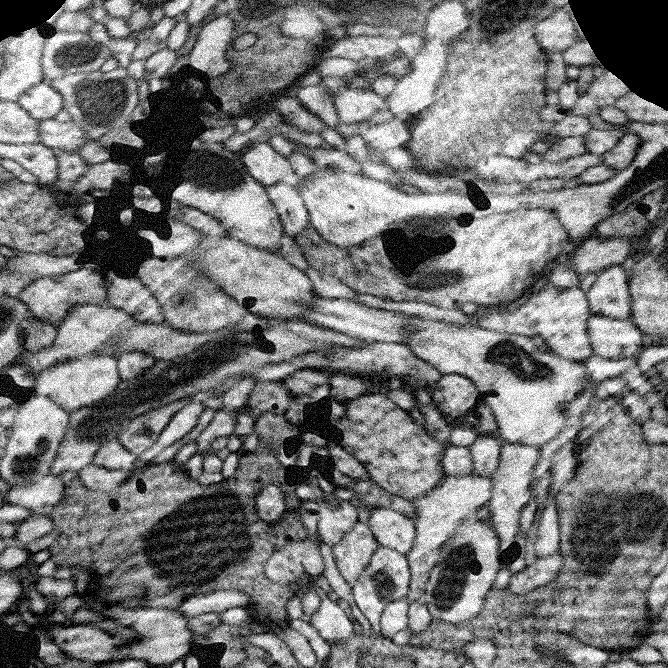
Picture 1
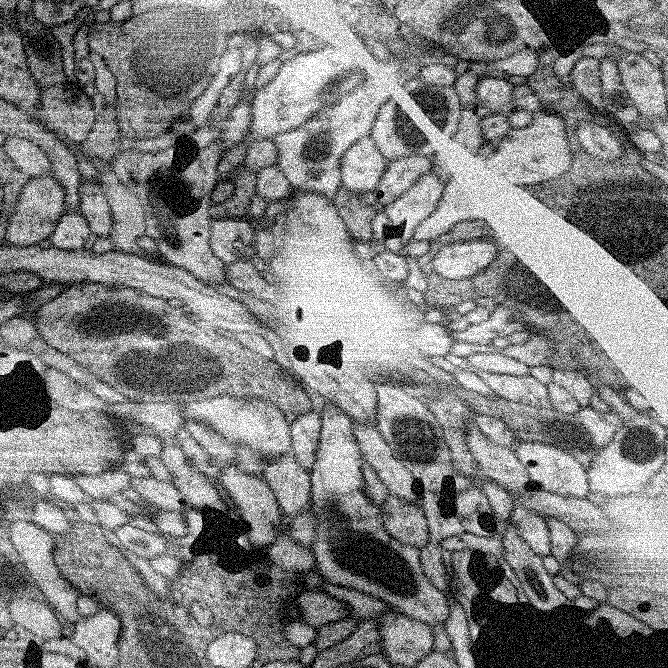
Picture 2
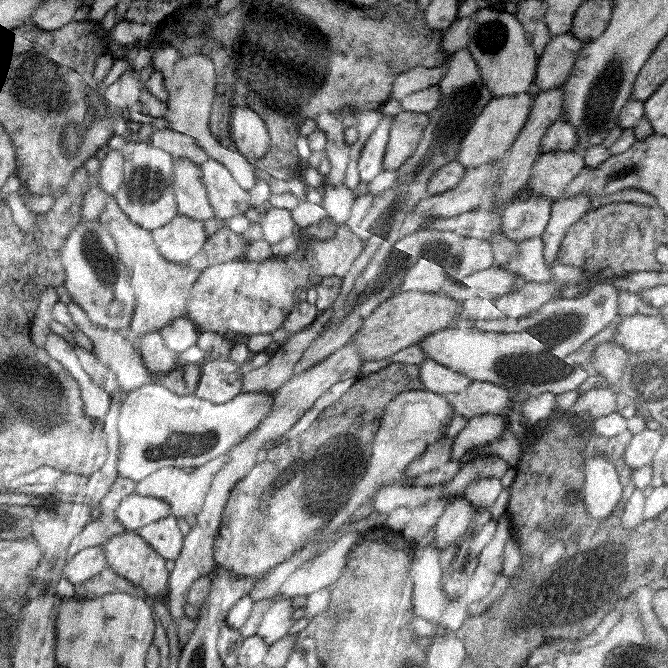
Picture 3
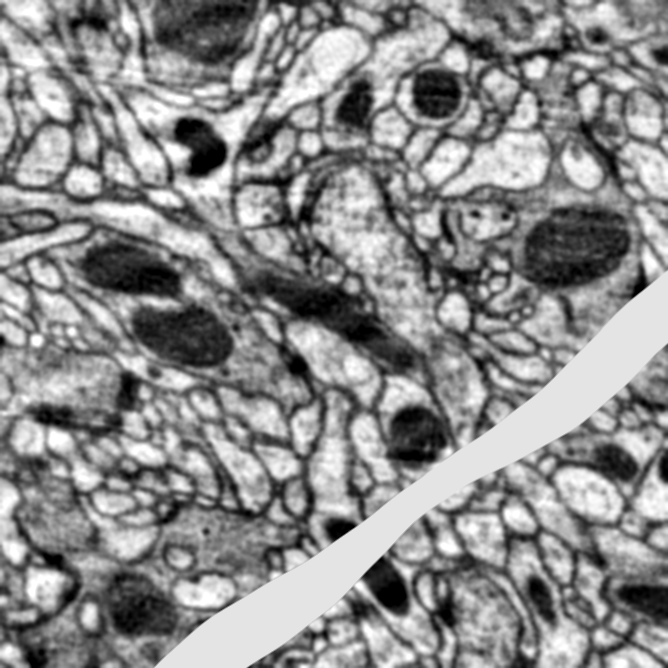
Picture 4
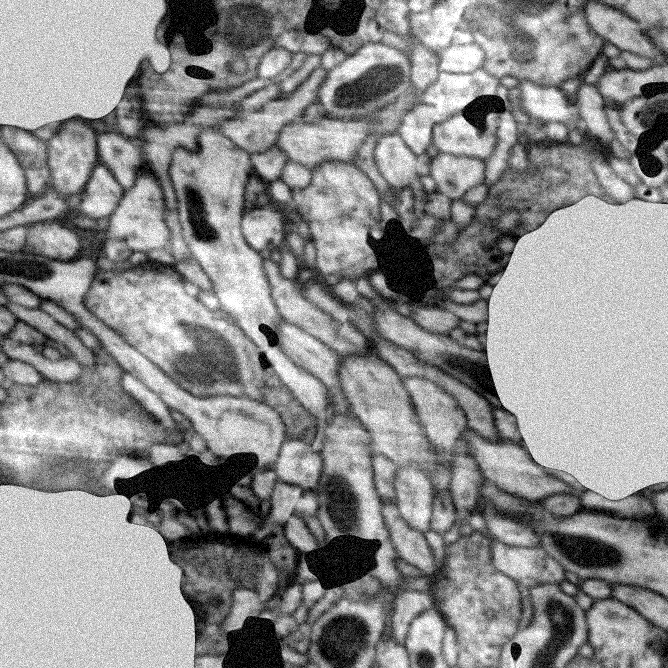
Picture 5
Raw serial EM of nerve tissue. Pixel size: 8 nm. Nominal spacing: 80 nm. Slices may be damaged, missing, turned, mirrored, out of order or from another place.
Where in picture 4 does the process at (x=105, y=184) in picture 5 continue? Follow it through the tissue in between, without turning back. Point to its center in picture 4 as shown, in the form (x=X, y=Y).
(x=83, y=183)

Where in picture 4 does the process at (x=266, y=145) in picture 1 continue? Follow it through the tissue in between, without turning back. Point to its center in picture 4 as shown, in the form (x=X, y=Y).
(x=284, y=465)

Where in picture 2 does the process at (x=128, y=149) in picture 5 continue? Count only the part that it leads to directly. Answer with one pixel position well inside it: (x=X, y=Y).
(x=94, y=207)

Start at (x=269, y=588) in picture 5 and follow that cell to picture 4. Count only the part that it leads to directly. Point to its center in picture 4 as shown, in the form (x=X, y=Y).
(x=205, y=591)

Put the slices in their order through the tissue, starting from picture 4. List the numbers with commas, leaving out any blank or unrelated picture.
4, 2, 3, 1, 5

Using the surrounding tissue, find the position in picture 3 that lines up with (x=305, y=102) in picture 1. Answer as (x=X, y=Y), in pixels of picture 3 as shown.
(x=493, y=477)

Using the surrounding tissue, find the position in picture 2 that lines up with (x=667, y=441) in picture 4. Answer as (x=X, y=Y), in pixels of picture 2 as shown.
(x=628, y=419)

